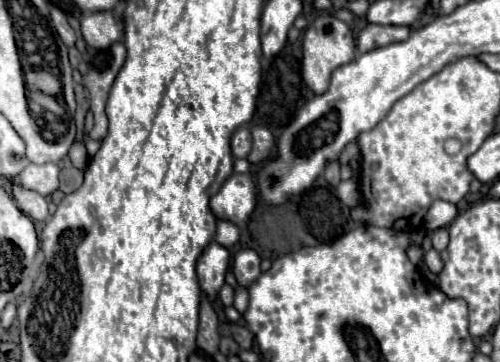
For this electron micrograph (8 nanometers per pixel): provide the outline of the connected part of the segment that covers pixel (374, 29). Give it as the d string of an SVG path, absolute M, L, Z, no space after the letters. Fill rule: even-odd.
M367 25L357 37L357 49L359 49L359 53L371 51L371 49L383 47L387 43L403 41L409 37L409 33L411 33L411 29L403 27L403 25Z

